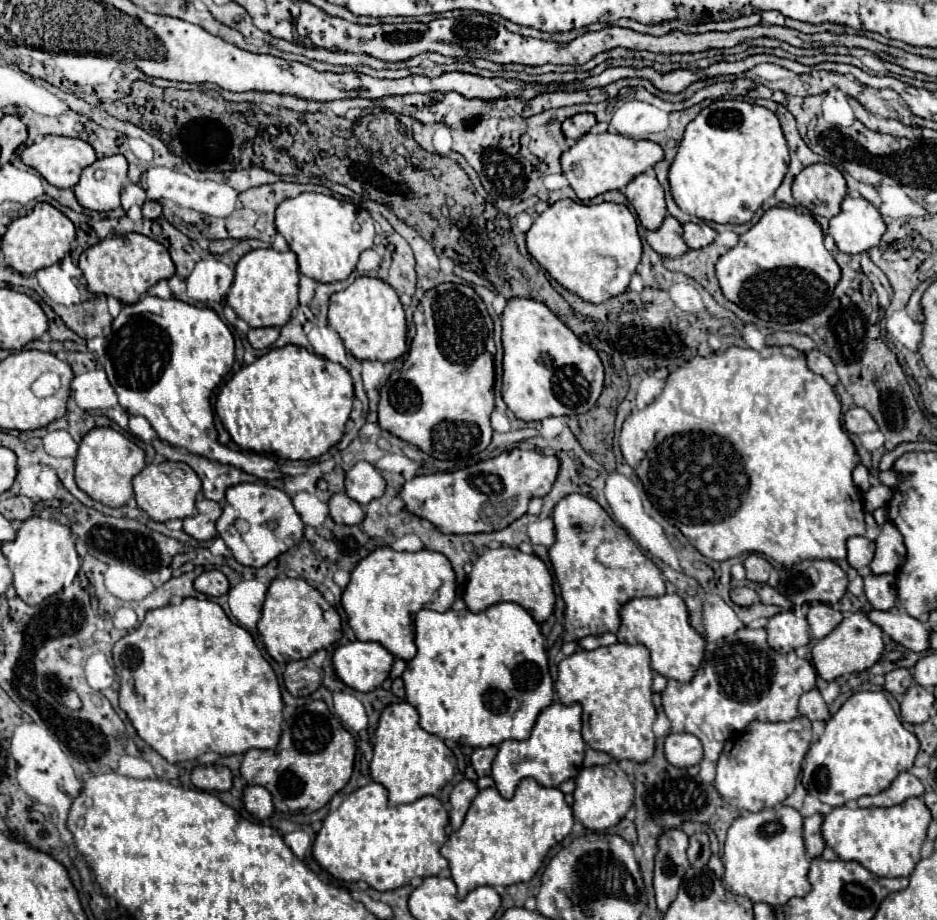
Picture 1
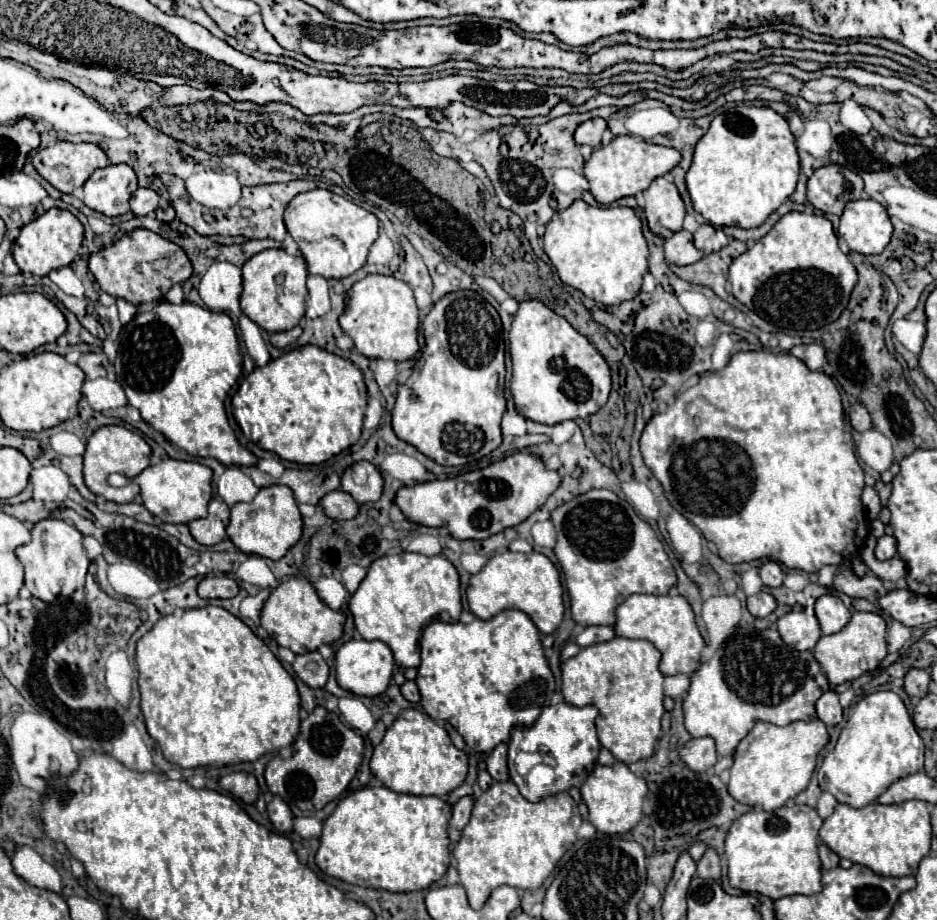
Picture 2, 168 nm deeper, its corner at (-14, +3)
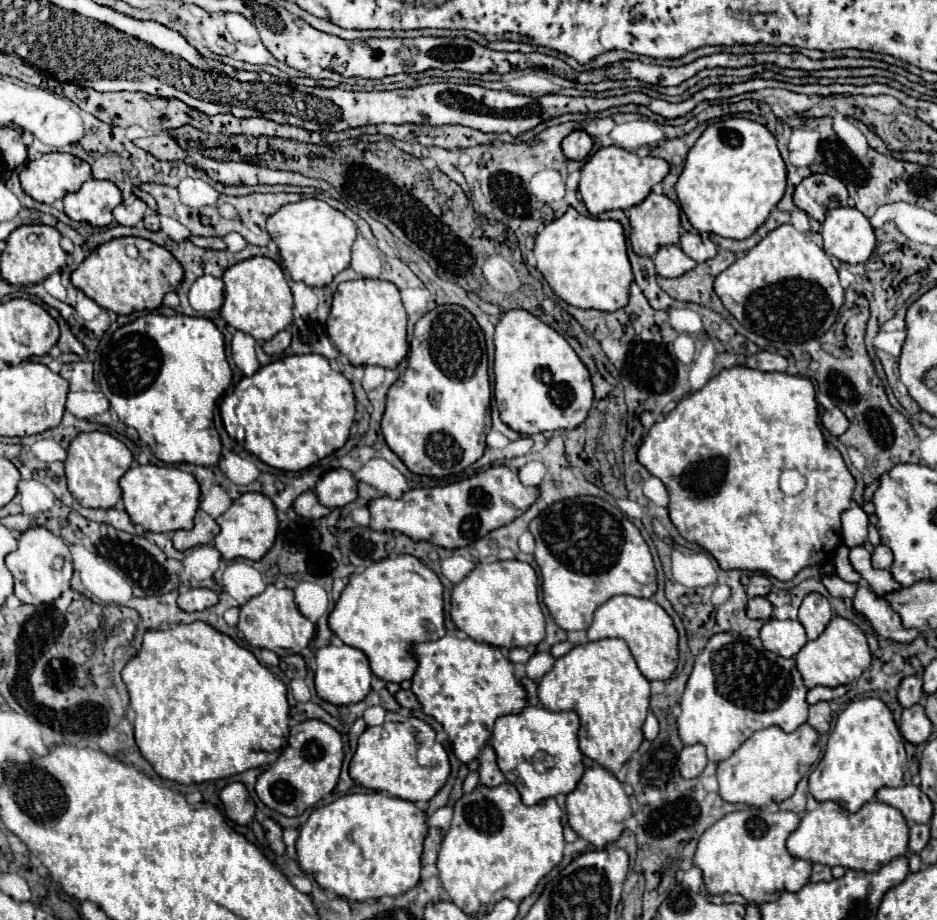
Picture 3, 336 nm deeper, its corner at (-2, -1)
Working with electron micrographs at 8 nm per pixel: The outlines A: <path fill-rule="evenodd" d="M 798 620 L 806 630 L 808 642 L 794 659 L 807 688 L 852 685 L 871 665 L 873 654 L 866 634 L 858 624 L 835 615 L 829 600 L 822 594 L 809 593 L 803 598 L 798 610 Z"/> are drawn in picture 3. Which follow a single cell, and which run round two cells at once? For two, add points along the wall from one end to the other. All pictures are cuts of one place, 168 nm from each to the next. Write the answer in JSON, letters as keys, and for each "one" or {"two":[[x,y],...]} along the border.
{"A":{"two":[[834,614],[829,619],[825,628],[814,639],[808,641]]}}

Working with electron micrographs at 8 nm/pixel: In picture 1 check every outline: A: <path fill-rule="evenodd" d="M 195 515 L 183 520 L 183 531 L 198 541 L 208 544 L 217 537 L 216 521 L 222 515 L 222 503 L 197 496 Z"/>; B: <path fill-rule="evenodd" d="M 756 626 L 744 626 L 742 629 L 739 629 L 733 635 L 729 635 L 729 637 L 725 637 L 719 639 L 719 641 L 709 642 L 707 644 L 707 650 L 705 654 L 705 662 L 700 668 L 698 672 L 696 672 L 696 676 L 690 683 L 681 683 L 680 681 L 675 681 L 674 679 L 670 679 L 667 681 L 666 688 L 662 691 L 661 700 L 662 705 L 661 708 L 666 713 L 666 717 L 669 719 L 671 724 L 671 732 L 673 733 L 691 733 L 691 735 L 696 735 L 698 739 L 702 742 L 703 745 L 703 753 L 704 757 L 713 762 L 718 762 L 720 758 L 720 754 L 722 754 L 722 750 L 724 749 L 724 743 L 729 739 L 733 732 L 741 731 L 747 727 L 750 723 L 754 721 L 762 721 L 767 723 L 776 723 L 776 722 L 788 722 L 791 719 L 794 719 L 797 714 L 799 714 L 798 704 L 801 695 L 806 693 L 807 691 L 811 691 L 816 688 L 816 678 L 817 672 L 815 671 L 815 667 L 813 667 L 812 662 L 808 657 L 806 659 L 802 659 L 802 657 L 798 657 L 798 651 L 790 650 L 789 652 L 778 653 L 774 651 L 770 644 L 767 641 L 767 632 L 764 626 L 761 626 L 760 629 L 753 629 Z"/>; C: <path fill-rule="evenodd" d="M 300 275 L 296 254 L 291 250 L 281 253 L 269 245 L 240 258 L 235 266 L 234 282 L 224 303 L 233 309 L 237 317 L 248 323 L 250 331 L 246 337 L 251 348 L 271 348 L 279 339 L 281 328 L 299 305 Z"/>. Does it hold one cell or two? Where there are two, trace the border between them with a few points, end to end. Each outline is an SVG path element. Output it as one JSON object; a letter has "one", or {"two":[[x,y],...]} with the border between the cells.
{"A":"one","B":"one","C":{"two":[[250,328],[260,326],[278,326],[280,328]]}}

